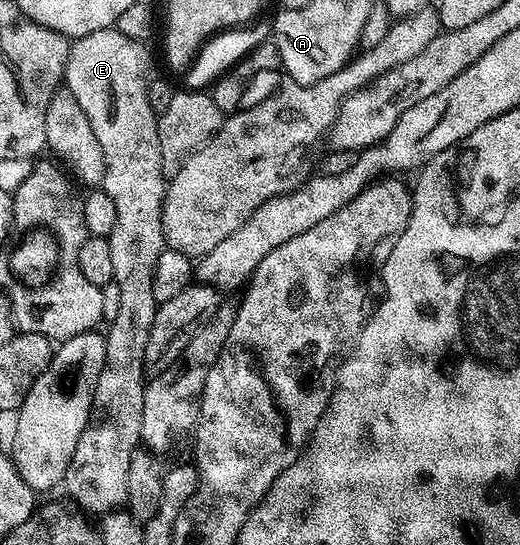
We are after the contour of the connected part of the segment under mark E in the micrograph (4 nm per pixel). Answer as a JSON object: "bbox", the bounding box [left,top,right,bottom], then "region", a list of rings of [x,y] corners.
{"bbox":[64,26,168,516],"region":[[[114,26],[88,32],[88,36],[71,41],[64,79],[65,89],[76,96],[76,104],[84,108],[84,116],[88,116],[92,132],[96,132],[96,140],[100,140],[100,152],[104,152],[106,165],[101,189],[106,190],[108,196],[112,196],[112,204],[116,204],[116,228],[112,228],[109,240],[114,277],[112,286],[118,289],[118,307],[114,310],[110,330],[105,331],[104,372],[100,372],[100,380],[96,380],[96,392],[90,405],[90,422],[80,436],[80,444],[76,444],[76,452],[72,452],[72,464],[68,464],[64,479],[64,490],[70,493],[71,500],[79,506],[75,507],[87,515],[110,516],[126,506],[128,470],[136,459],[134,449],[139,449],[142,440],[144,392],[148,381],[144,351],[148,349],[148,332],[152,332],[152,320],[160,305],[156,296],[152,296],[152,272],[156,272],[156,260],[160,260],[163,250],[167,249],[162,231],[162,205],[166,199],[168,179],[162,173],[158,119],[148,104],[148,79],[151,74],[150,54],[146,49],[147,43],[128,40],[128,36],[124,36],[124,32]]]}

